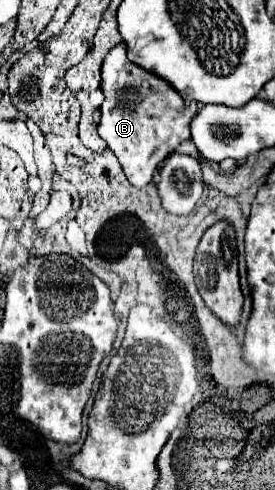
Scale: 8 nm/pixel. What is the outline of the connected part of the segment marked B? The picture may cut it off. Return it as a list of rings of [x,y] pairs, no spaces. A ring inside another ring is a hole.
[[[119,42],[103,60],[101,90],[105,100],[101,104],[99,136],[117,156],[133,186],[147,186],[159,162],[175,152],[175,148],[191,136],[191,120],[197,108],[185,106],[181,94],[163,78],[135,66],[127,58],[127,44]]]

